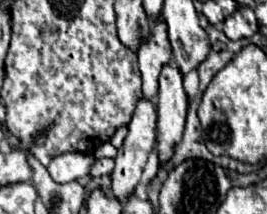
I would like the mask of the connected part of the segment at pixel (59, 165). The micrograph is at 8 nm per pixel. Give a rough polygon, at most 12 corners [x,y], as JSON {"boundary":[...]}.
{"boundary":[[59,155],[47,169],[55,183],[89,175],[93,155]]}

